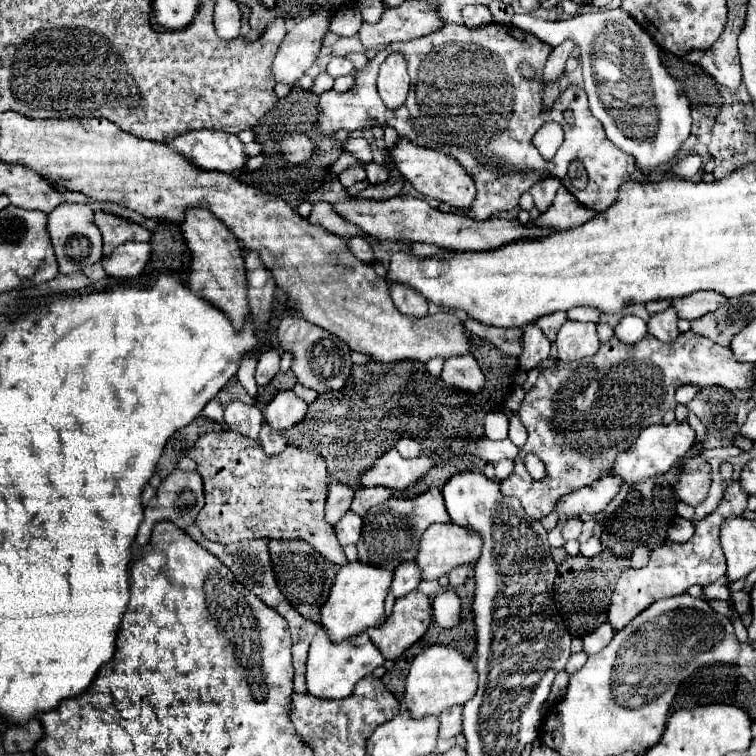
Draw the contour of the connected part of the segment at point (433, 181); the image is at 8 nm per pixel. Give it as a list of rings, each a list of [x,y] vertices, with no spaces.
[[[399,138],[397,146],[389,152],[391,158],[395,160],[397,170],[427,198],[439,200],[439,202],[449,202],[457,208],[469,208],[471,202],[475,200],[475,182],[473,178],[461,168],[459,162],[455,162],[451,156],[445,156],[437,150],[421,148],[411,144],[407,138]]]

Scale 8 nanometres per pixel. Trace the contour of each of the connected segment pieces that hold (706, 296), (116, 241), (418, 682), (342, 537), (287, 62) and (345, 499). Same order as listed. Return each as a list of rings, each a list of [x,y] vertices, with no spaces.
[[[693,292],[683,298],[673,298],[671,306],[677,310],[679,318],[693,322],[709,312],[715,312],[725,302],[727,302],[727,298],[717,292]]]
[[[95,212],[95,224],[99,226],[101,234],[103,234],[103,252],[109,254],[113,252],[117,246],[121,246],[123,242],[129,240],[149,240],[151,232],[127,218],[109,214],[109,212]]]
[[[429,646],[415,658],[415,662],[409,670],[403,706],[413,718],[423,718],[429,714],[439,716],[443,710],[471,700],[475,696],[475,692],[477,692],[475,664],[455,648]]]
[[[347,512],[333,528],[335,528],[335,534],[339,538],[339,544],[341,546],[347,546],[347,544],[355,544],[361,536],[361,516],[357,516],[355,512]]]
[[[317,10],[315,14],[303,18],[291,32],[287,32],[273,60],[273,76],[277,82],[295,84],[307,72],[321,50],[329,24],[331,12]]]
[[[333,480],[329,484],[329,496],[327,496],[327,504],[325,504],[325,520],[329,524],[335,524],[351,506],[355,490],[347,484],[341,484],[337,480]]]

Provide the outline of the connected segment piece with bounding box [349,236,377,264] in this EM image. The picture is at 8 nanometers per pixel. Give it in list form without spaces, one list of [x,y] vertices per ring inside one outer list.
[[[359,236],[349,240],[349,250],[351,250],[359,260],[363,260],[363,262],[367,262],[367,264],[375,264],[375,262],[377,262],[377,256],[373,254],[371,246],[369,246],[363,238],[359,238]]]

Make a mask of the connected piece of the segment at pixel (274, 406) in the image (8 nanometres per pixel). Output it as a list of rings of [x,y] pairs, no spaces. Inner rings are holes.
[[[293,390],[279,392],[263,412],[263,418],[269,426],[277,430],[285,430],[301,422],[307,414],[307,402],[303,402]]]

